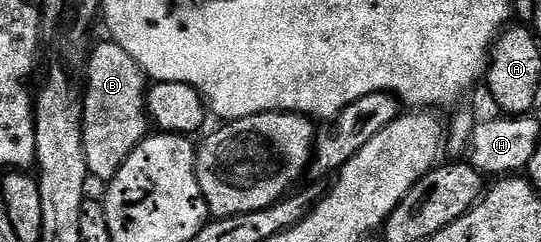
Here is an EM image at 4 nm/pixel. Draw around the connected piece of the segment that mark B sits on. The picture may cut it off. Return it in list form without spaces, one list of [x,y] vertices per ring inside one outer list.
[[[105,41],[93,48],[89,52],[88,62],[85,64],[86,67],[86,91],[84,87],[84,100],[82,102],[82,136],[84,137],[84,157],[86,158],[86,164],[90,170],[90,175],[93,178],[103,179],[103,181],[109,181],[116,177],[116,173],[120,169],[120,165],[124,165],[124,161],[132,153],[132,149],[136,149],[142,140],[146,138],[148,132],[151,130],[152,124],[148,118],[148,112],[146,110],[146,92],[148,90],[148,77],[142,72],[142,66],[133,59],[128,53],[124,53],[124,49],[119,43],[113,41]]]

